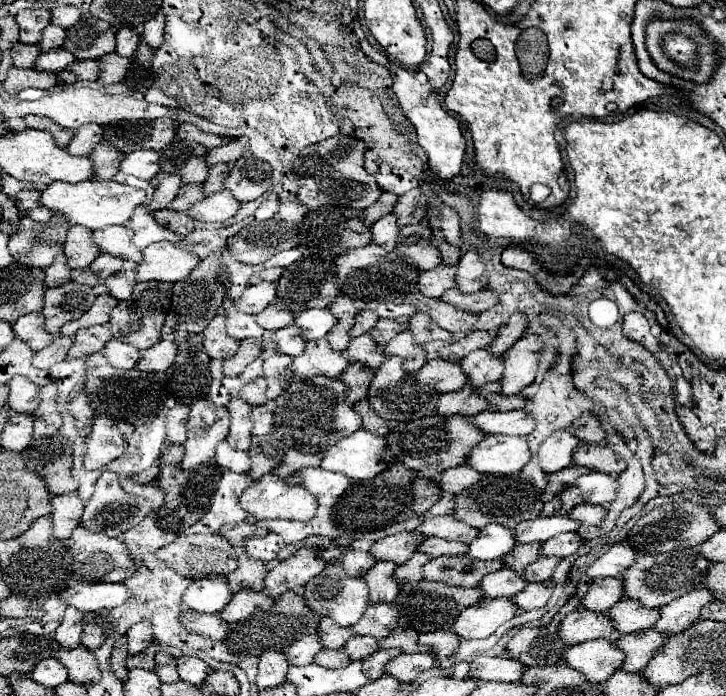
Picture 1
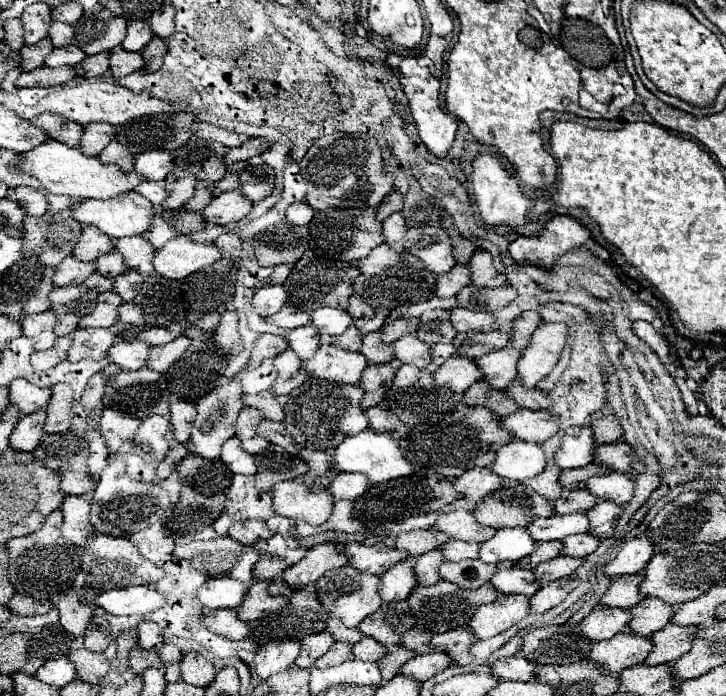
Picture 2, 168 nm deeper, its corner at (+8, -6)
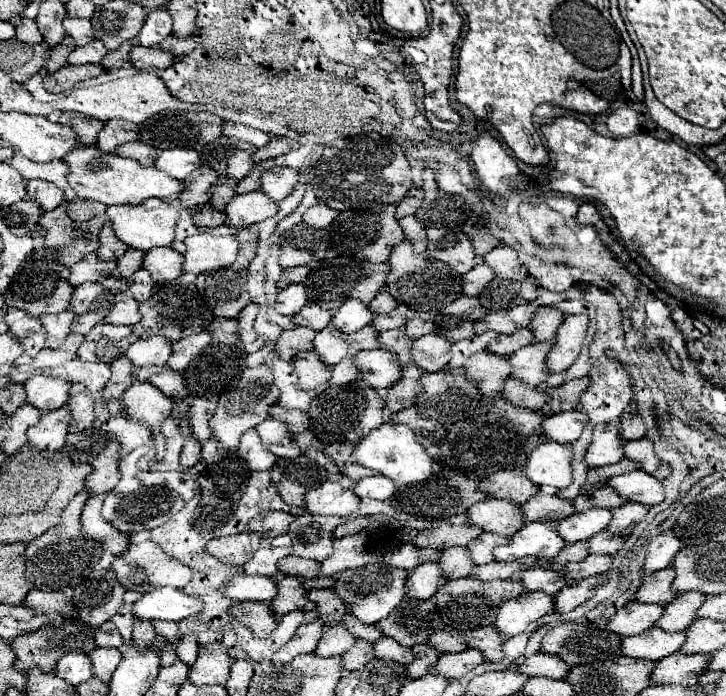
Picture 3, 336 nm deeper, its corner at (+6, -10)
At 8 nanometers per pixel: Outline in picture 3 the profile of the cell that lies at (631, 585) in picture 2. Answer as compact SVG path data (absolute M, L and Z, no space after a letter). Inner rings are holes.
M670 568L646 574L642 580L642 586L634 594L634 600L642 602L642 604L662 604L662 606L668 604L670 600L674 600L678 596L670 588L672 580L674 580L674 570L670 570Z

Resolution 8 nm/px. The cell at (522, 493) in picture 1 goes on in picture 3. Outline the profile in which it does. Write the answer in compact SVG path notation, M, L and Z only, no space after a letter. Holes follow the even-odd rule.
M534 494L528 502L520 506L520 514L524 514L526 522L554 522L562 520L574 514L574 506L568 500L562 500L558 496L546 496L546 494Z

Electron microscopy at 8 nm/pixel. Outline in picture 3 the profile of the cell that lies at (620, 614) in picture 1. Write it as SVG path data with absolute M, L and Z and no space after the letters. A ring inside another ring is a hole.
M700 592L678 594L670 604L664 606L664 614L658 618L656 626L662 630L668 630L668 632L686 630L694 622L696 610L702 606L704 600L706 600L706 596Z

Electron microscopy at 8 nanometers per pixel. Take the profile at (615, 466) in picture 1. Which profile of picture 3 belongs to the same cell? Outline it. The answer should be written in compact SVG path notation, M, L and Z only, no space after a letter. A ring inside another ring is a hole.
M646 438L624 442L624 456L628 460L636 462L640 466L640 470L644 470L646 474L654 474L658 480L664 480L666 476L670 476L670 466L662 464L656 458L652 442L646 440Z

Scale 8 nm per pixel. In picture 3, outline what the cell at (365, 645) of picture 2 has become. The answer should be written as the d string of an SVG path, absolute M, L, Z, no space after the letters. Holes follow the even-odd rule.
M380 638L374 644L374 656L380 660L396 660L400 664L408 664L412 660L412 650L398 646L392 638Z

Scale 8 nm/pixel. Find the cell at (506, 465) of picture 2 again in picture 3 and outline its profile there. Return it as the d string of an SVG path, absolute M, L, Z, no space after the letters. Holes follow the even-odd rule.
M542 442L532 450L520 468L522 474L538 486L566 488L572 482L570 474L570 448L566 444Z

